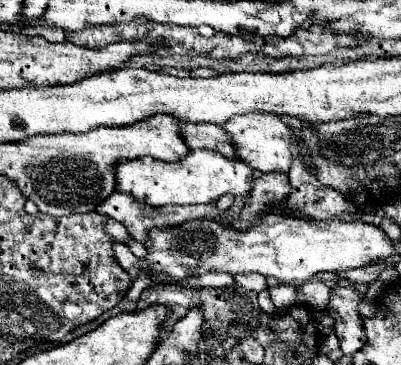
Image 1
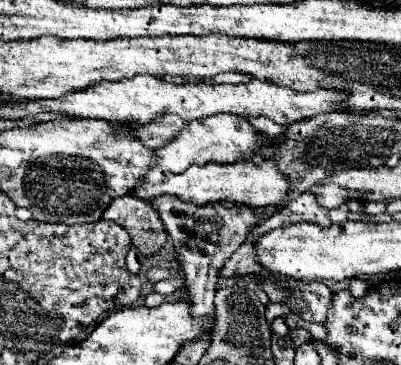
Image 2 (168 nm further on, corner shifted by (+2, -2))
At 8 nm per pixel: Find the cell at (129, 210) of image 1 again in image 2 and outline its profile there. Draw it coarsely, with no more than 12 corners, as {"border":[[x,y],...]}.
{"border":[[114,198],[102,218],[118,222],[142,256],[168,242],[152,204]]}

